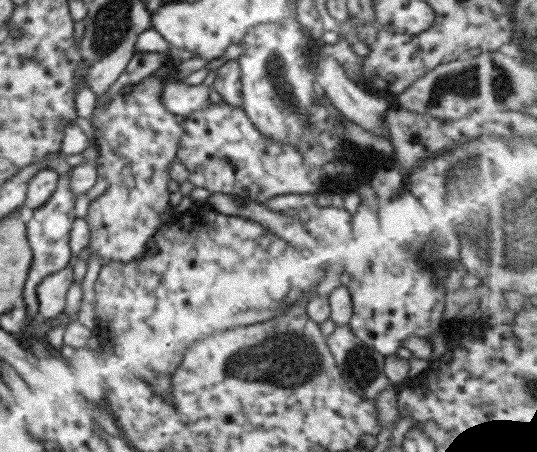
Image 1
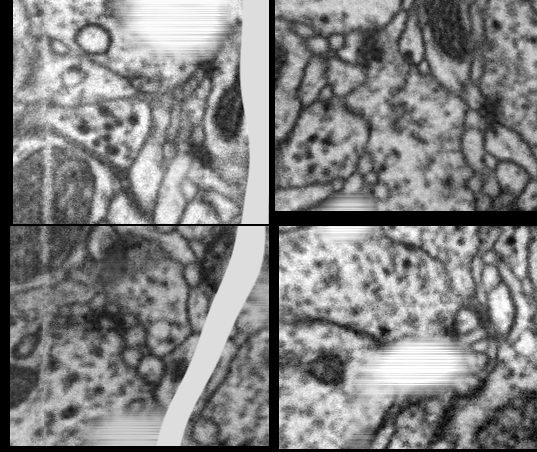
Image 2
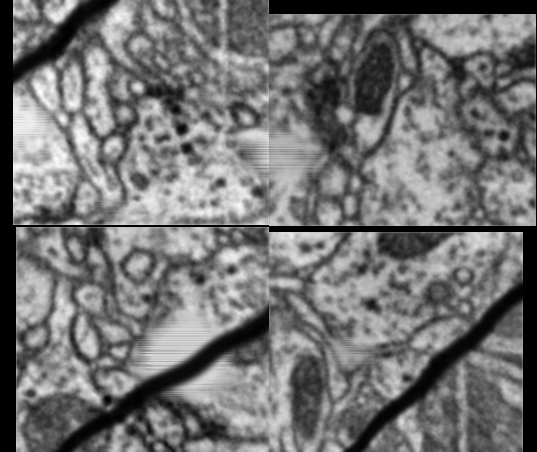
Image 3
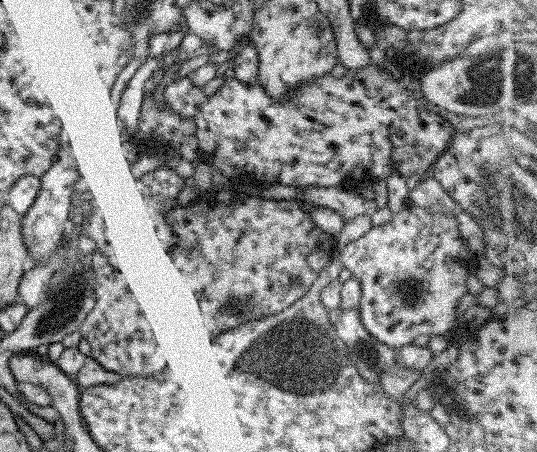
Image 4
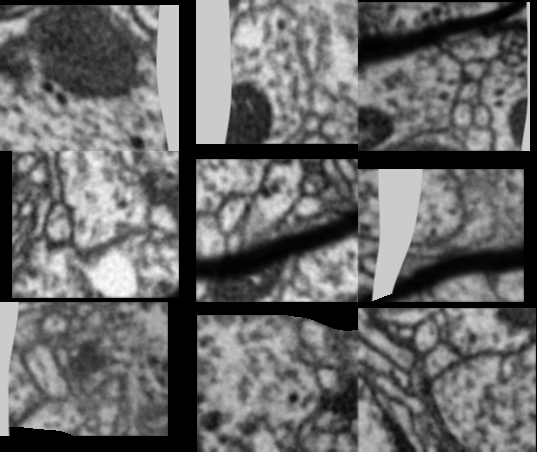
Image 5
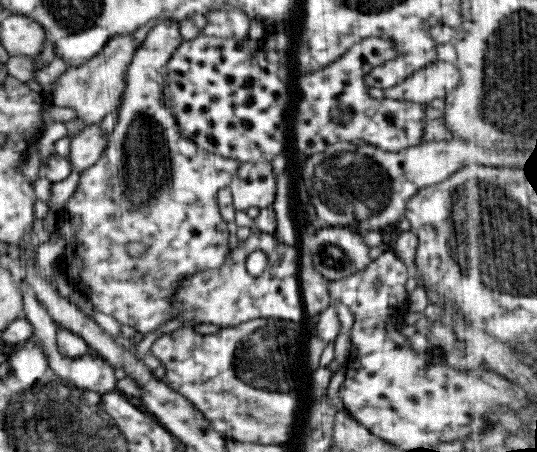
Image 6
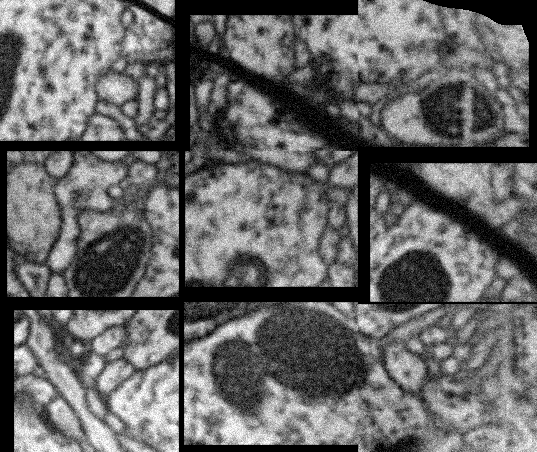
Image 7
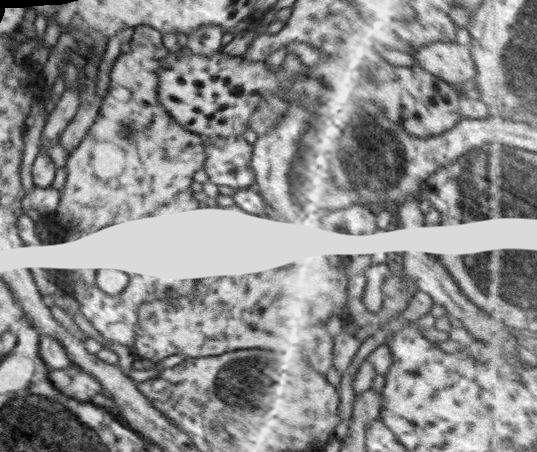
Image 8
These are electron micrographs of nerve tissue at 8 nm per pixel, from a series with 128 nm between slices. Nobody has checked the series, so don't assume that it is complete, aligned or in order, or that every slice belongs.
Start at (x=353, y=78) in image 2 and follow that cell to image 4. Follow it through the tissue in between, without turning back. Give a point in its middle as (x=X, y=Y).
(x=183, y=97)

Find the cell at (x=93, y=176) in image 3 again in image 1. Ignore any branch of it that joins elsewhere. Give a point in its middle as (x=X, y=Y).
(x=363, y=369)

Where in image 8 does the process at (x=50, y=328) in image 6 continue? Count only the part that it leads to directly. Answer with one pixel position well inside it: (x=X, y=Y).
(x=73, y=383)

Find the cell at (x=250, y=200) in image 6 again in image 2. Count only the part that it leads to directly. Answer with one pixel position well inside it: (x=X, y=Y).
(x=326, y=141)

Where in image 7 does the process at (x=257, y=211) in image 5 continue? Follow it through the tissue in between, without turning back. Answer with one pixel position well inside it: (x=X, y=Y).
(x=103, y=135)

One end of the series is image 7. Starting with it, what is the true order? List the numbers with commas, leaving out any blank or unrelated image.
7, 5, 4, 1, 2, 3, 8, 6

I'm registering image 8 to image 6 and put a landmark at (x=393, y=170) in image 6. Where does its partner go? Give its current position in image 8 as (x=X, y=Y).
(x=417, y=149)

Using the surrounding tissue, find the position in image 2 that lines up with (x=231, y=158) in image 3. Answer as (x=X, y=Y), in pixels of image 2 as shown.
(x=38, y=388)

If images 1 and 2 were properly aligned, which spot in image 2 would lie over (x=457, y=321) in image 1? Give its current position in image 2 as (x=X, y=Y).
(x=83, y=315)

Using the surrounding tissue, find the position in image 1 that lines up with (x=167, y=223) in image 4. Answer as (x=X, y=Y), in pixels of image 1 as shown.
(x=142, y=234)

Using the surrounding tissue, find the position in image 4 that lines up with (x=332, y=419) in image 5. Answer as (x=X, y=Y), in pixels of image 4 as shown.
(x=151, y=76)

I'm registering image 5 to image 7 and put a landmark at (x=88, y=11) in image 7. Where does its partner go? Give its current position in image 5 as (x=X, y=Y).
(x=280, y=369)

